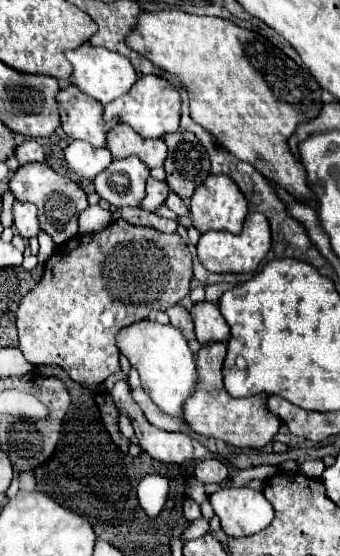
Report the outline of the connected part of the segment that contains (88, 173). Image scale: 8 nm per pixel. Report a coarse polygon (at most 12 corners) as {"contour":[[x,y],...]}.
{"contour":[[72,141],[64,149],[68,167],[94,179],[112,163],[106,147]]}

